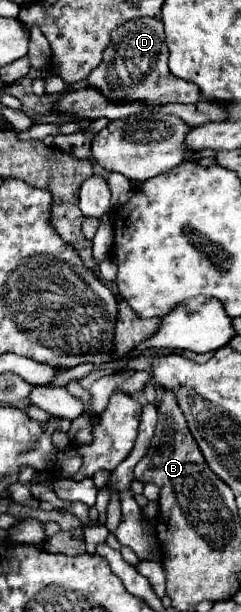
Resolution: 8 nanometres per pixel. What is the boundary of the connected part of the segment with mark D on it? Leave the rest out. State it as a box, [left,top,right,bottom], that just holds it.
[85,17,201,105]

